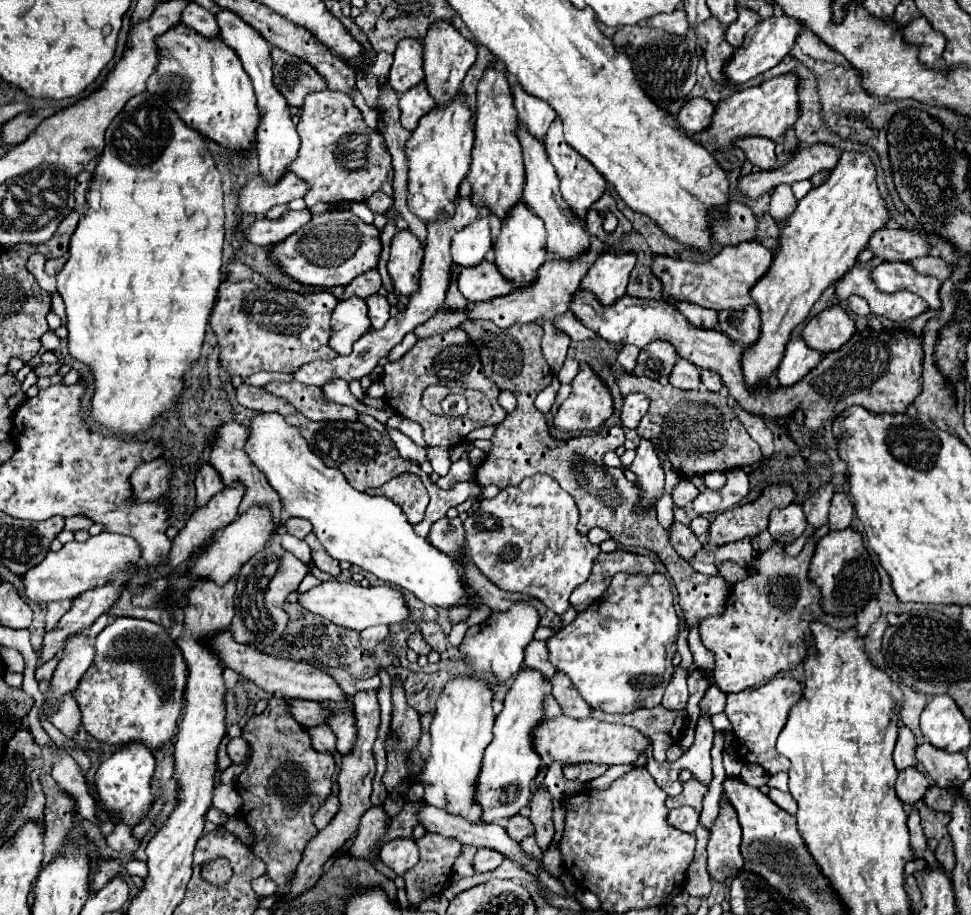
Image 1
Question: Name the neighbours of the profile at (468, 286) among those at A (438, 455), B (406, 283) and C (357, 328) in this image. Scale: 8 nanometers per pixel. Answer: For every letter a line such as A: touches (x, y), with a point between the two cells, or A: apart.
A: apart
B: apart
C: apart

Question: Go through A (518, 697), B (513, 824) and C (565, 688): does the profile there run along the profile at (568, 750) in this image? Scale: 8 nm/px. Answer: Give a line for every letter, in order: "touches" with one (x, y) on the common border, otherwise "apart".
A: touches (530, 742)
B: apart
C: touches (575, 717)

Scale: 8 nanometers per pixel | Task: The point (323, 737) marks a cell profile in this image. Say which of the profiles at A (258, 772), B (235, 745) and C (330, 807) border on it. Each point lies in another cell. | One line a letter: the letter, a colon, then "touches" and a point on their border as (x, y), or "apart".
A: touches (314, 747)
B: apart
C: apart

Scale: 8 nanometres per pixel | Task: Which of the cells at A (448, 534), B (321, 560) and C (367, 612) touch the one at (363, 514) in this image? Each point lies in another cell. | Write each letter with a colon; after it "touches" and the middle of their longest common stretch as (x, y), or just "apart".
A: touches (434, 545)
B: touches (324, 547)
C: touches (393, 586)

